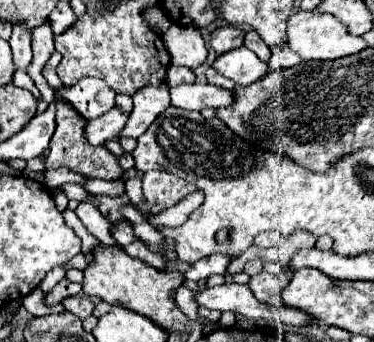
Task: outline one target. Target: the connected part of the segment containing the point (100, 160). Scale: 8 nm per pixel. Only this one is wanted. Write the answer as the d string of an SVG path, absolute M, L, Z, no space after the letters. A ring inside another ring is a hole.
M57 102L57 130L51 138L49 146L49 156L45 160L47 170L57 170L57 168L69 168L71 172L83 174L87 178L101 178L101 180L119 180L123 170L119 166L119 160L105 148L105 146L89 146L83 138L83 126L85 120L69 106Z

